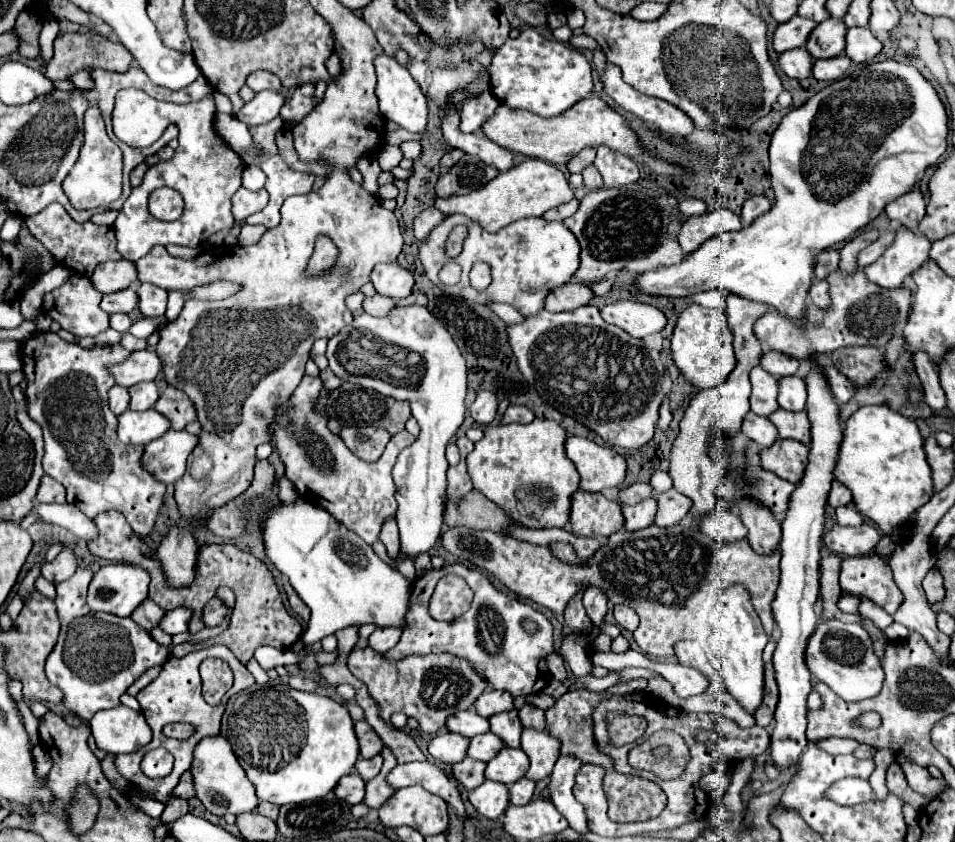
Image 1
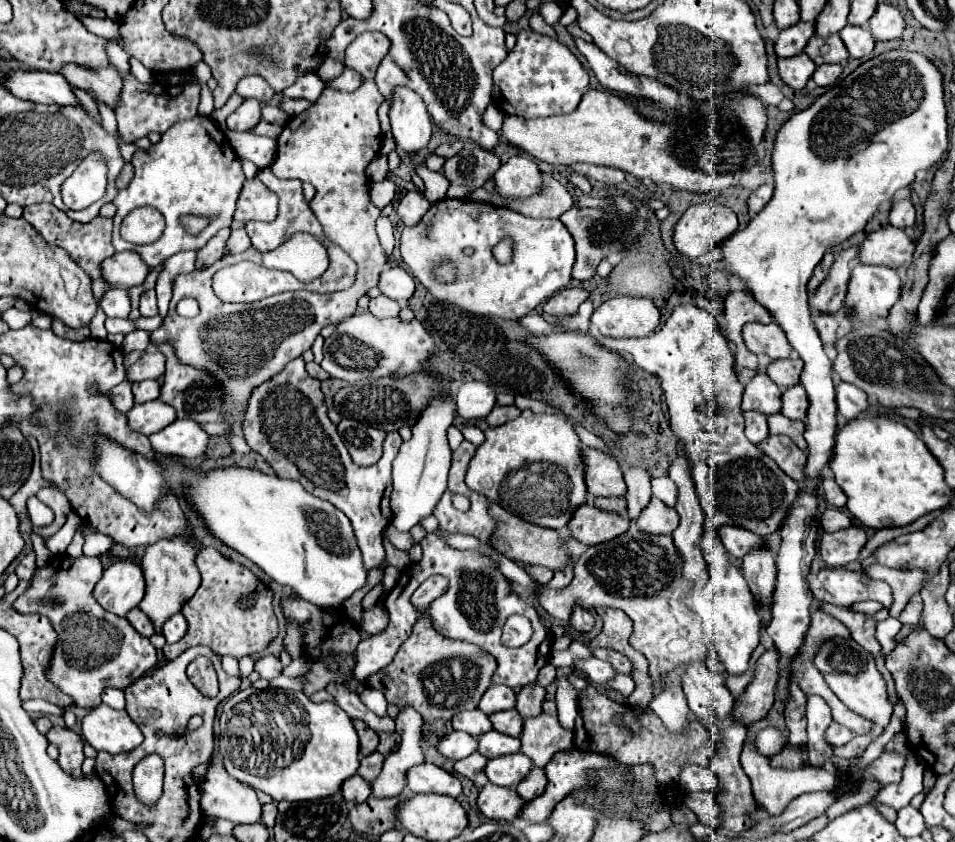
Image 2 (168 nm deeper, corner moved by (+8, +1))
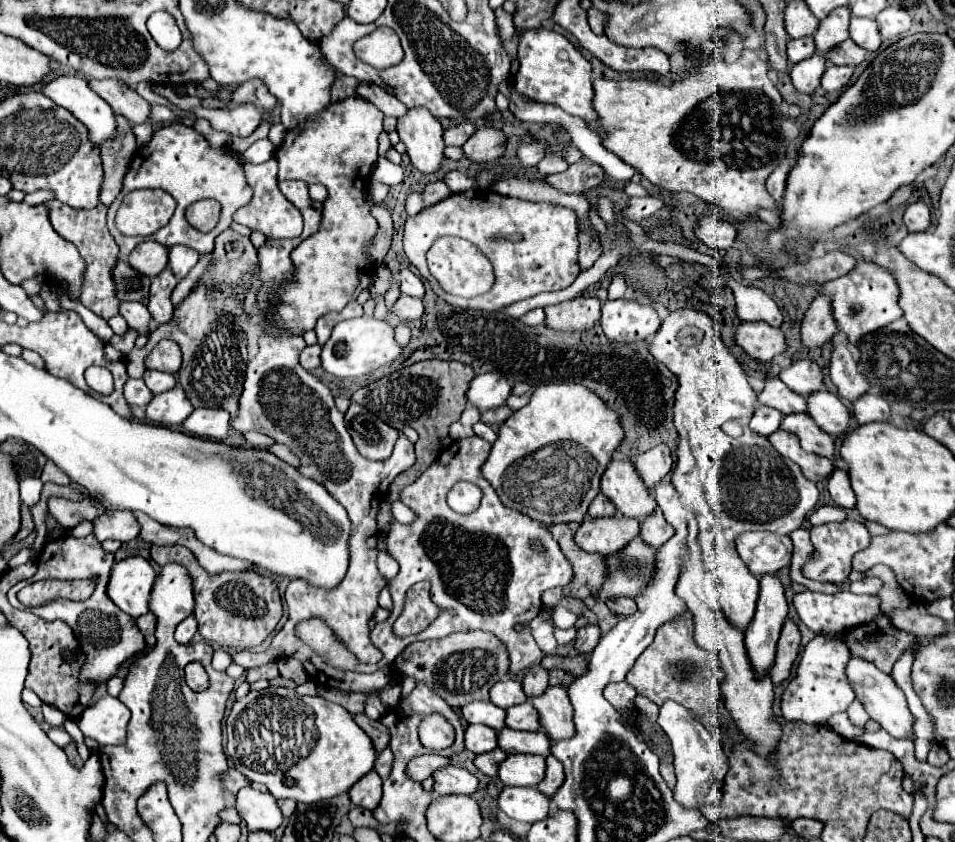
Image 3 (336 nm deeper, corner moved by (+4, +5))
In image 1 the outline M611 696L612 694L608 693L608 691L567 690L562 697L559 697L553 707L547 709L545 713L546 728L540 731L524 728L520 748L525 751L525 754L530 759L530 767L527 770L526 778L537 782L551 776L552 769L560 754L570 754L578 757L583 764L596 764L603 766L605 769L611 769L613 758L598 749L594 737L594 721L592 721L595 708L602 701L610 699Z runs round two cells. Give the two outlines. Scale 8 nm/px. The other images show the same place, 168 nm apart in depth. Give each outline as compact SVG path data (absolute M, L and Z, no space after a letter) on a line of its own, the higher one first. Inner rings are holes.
M576 689L569 691L559 697L553 707L547 709L545 713L546 730L552 737L559 739L561 754L570 754L578 757L583 764L596 764L605 769L611 769L613 758L607 756L604 751L598 749L594 737L594 721L592 714L602 701L610 699L612 696L608 691L593 692L590 690Z
M524 728L520 748L530 759L526 778L537 782L551 776L555 762L561 754L559 739L552 737L546 728L540 731Z

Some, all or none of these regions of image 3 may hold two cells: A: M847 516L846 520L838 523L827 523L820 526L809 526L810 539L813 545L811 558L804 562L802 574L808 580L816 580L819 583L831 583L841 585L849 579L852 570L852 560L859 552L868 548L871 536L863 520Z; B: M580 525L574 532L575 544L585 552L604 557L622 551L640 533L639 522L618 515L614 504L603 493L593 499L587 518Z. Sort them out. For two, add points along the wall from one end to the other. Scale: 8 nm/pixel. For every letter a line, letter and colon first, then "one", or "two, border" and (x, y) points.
A: one
B: two, border (617, 515), (602, 517), (587, 517)

